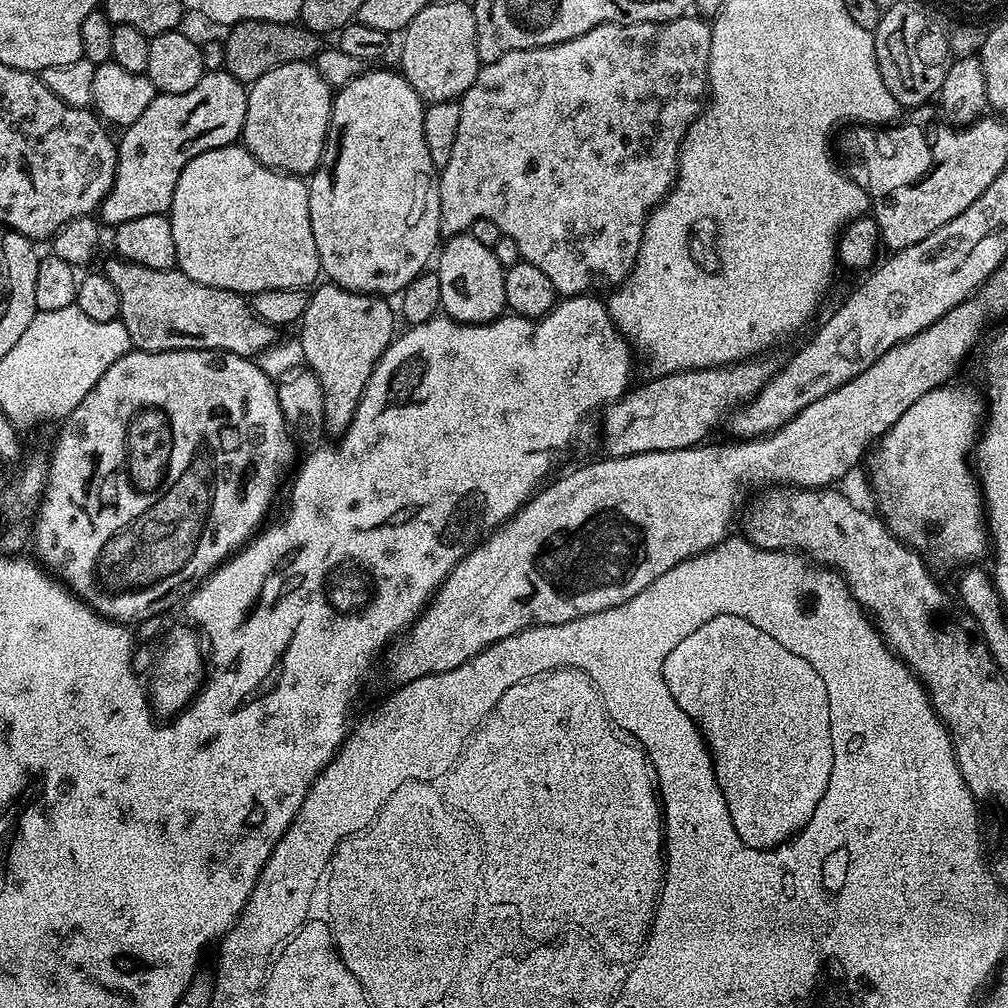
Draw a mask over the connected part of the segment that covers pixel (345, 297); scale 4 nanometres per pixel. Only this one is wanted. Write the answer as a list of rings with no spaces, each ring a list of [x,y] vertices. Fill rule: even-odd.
[[[331,282],[321,283],[316,290],[316,293],[313,291],[309,295],[308,305],[300,319],[298,339],[302,346],[307,371],[315,375],[321,384],[322,406],[325,407],[323,431],[328,436],[332,435],[332,438],[339,438],[350,426],[350,422],[358,410],[362,390],[366,390],[366,382],[370,378],[378,358],[382,358],[385,350],[392,345],[394,333],[397,331],[398,316],[393,305],[391,308],[388,305],[391,303],[383,296],[367,296],[361,292],[351,292]]]

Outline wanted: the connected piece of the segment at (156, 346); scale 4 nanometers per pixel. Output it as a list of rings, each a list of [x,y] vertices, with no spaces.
[[[111,258],[102,265],[102,271],[106,278],[110,278],[110,282],[114,282],[114,290],[118,290],[118,302],[120,303],[120,321],[126,326],[126,330],[132,339],[133,349],[142,352],[169,352],[170,350],[222,350],[223,352],[233,352],[239,356],[247,356],[249,358],[259,357],[261,352],[266,351],[278,340],[278,329],[272,324],[262,322],[252,309],[251,303],[241,293],[234,290],[222,290],[214,286],[202,286],[202,282],[194,282],[194,278],[190,278],[186,273],[176,268],[167,268],[166,270],[154,270],[150,266],[142,266],[135,264],[123,258]]]

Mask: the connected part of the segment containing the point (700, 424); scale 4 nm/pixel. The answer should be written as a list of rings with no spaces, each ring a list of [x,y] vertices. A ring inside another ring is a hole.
[[[768,358],[741,360],[739,364],[725,364],[722,368],[692,368],[689,372],[671,372],[652,378],[641,388],[633,387],[619,400],[603,409],[604,448],[609,457],[633,456],[658,450],[682,450],[694,448],[709,439],[708,432],[721,427],[722,421],[733,410],[745,405],[768,385],[774,375],[774,367]]]

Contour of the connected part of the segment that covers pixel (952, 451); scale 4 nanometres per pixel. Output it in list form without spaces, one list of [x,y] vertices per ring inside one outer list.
[[[952,387],[935,388],[922,394],[922,398],[918,398],[918,402],[914,402],[914,406],[890,426],[887,434],[880,437],[871,453],[872,488],[880,503],[879,515],[892,535],[905,542],[921,540],[924,544],[932,543],[933,550],[942,559],[968,566],[979,561],[976,559],[990,548],[984,498],[977,473],[970,463],[970,453],[977,443],[978,429],[982,424],[982,400],[964,388]]]

